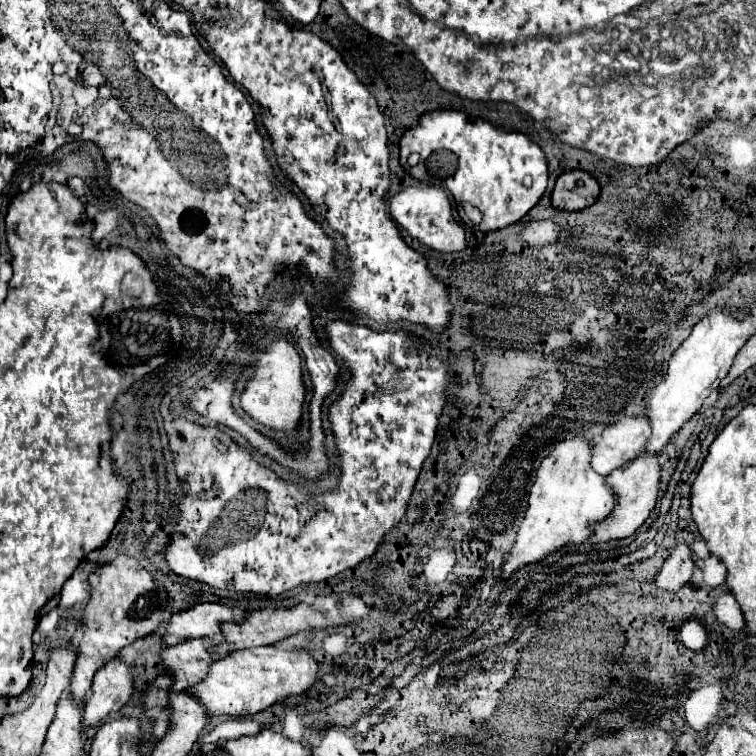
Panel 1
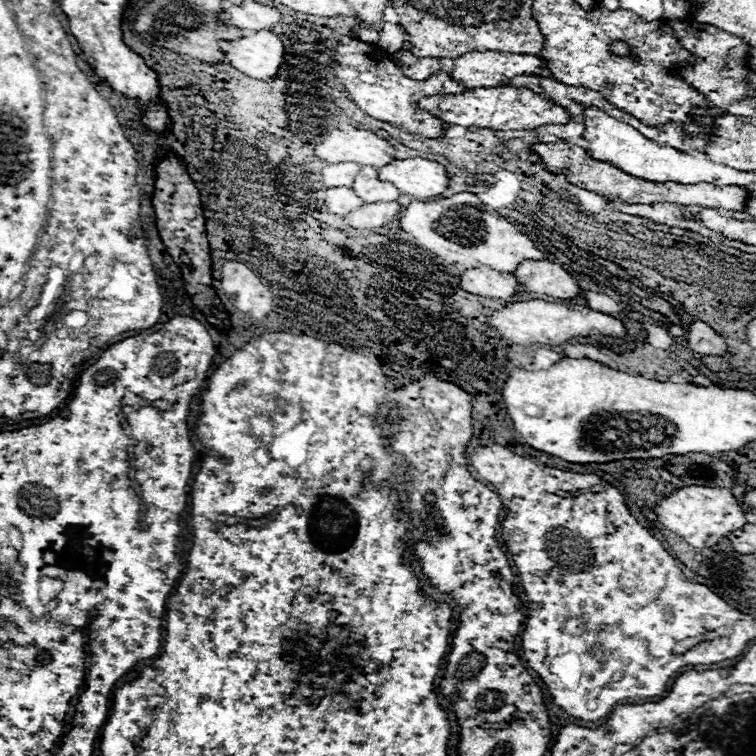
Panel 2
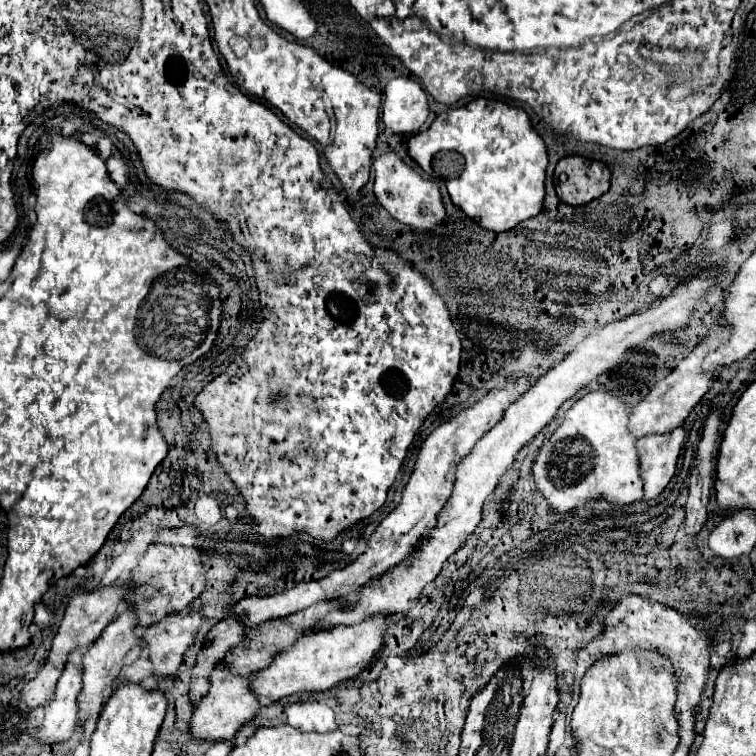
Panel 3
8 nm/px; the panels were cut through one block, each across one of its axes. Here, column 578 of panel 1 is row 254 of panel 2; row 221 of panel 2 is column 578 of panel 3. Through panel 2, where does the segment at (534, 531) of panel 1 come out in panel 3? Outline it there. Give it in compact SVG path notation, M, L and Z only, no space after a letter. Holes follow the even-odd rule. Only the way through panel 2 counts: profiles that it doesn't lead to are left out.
M588 392L566 412L562 426L542 444L540 454L534 462L534 480L536 488L544 494L548 504L558 512L568 512L584 506L590 498L604 498L618 506L636 502L642 498L644 480L640 476L640 454L636 450L636 436L628 430L630 406L612 392Z

